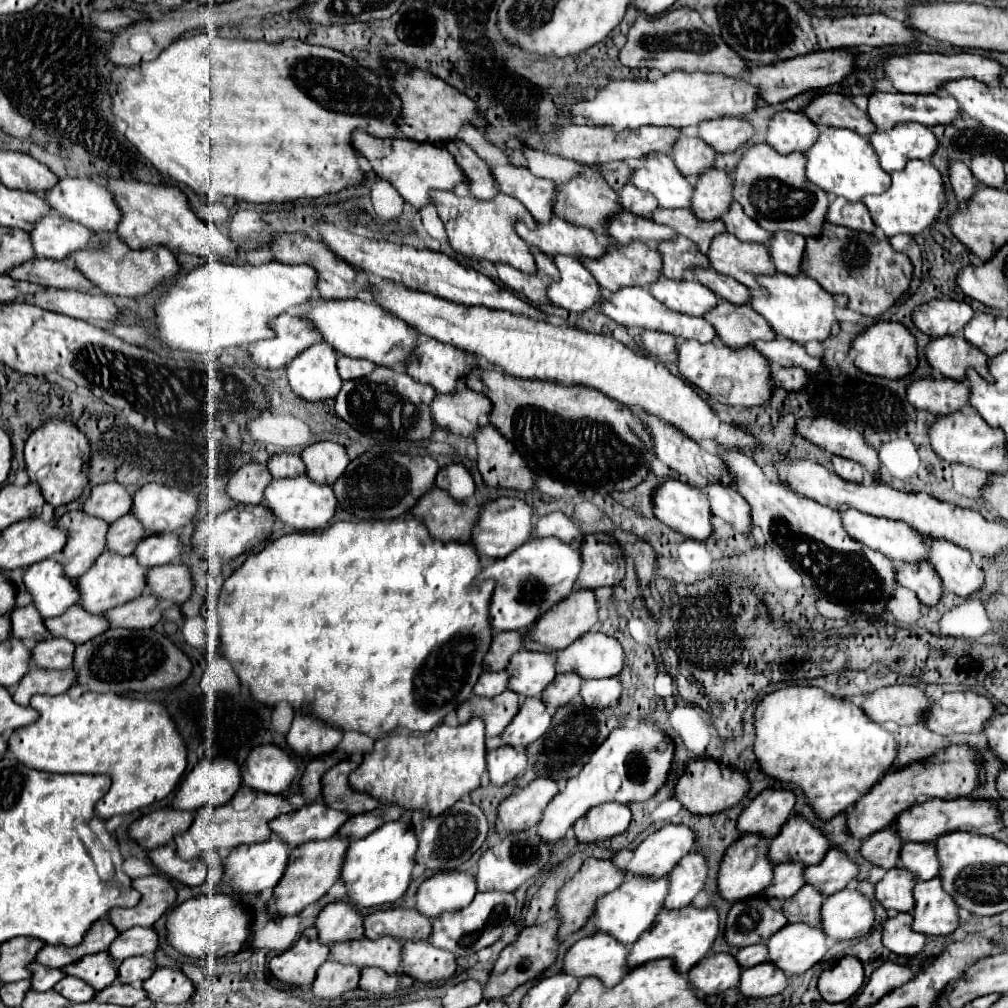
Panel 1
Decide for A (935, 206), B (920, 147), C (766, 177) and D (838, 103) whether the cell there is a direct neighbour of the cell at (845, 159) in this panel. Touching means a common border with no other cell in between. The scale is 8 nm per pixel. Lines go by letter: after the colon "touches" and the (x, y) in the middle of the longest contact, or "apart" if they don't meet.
A: touches (882, 192)
B: touches (878, 157)
C: touches (811, 181)
D: touches (848, 129)

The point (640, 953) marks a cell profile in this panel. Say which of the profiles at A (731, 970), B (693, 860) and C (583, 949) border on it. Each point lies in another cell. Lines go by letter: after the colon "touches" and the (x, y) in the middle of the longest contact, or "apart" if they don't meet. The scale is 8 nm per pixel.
A: touches (697, 962)
B: touches (675, 908)
C: touches (626, 959)

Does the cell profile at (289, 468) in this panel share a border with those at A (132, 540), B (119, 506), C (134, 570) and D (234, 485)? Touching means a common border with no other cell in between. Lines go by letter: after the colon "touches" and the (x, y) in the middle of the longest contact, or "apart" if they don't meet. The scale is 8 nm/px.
A: apart
B: apart
C: apart
D: touches (268, 472)

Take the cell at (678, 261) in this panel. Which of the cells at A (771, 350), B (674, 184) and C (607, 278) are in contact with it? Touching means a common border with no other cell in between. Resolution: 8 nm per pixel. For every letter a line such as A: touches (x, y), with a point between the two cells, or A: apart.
A: apart
B: apart
C: touches (661, 259)

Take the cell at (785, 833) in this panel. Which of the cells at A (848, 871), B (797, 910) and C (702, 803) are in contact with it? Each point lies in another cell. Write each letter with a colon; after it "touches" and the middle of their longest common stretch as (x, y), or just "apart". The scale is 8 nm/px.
A: touches (819, 861)
B: apart
C: apart

